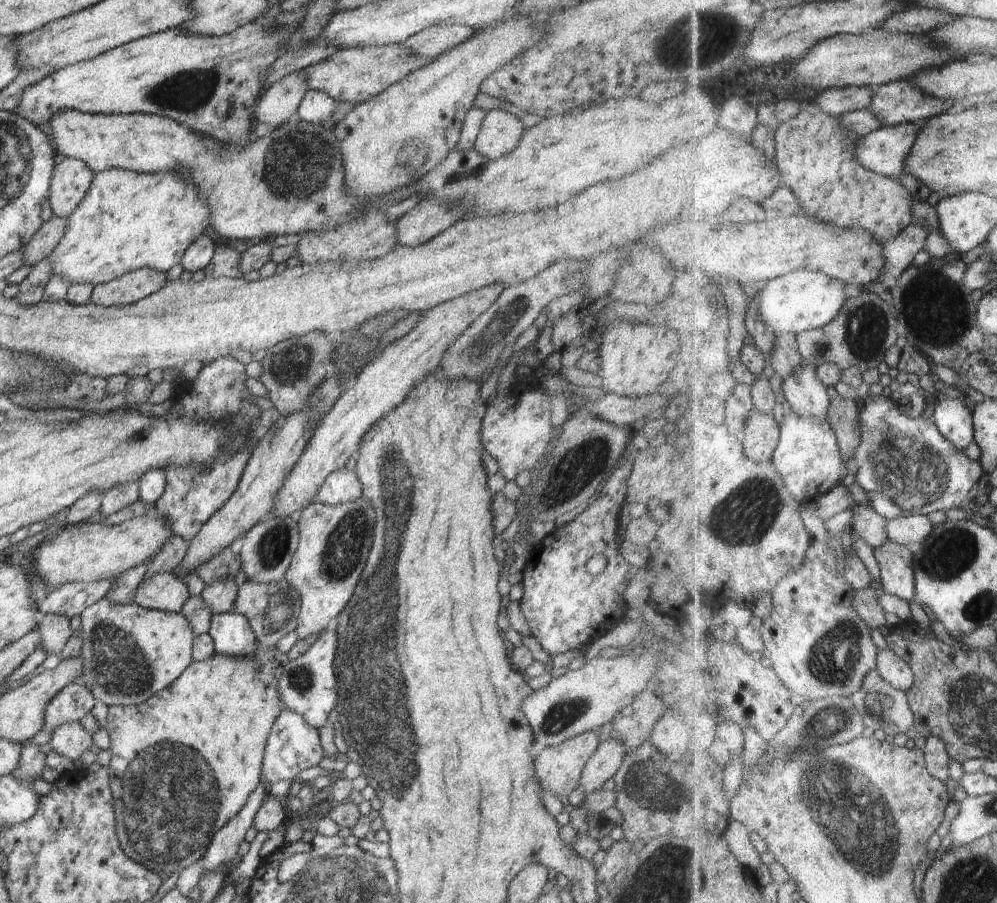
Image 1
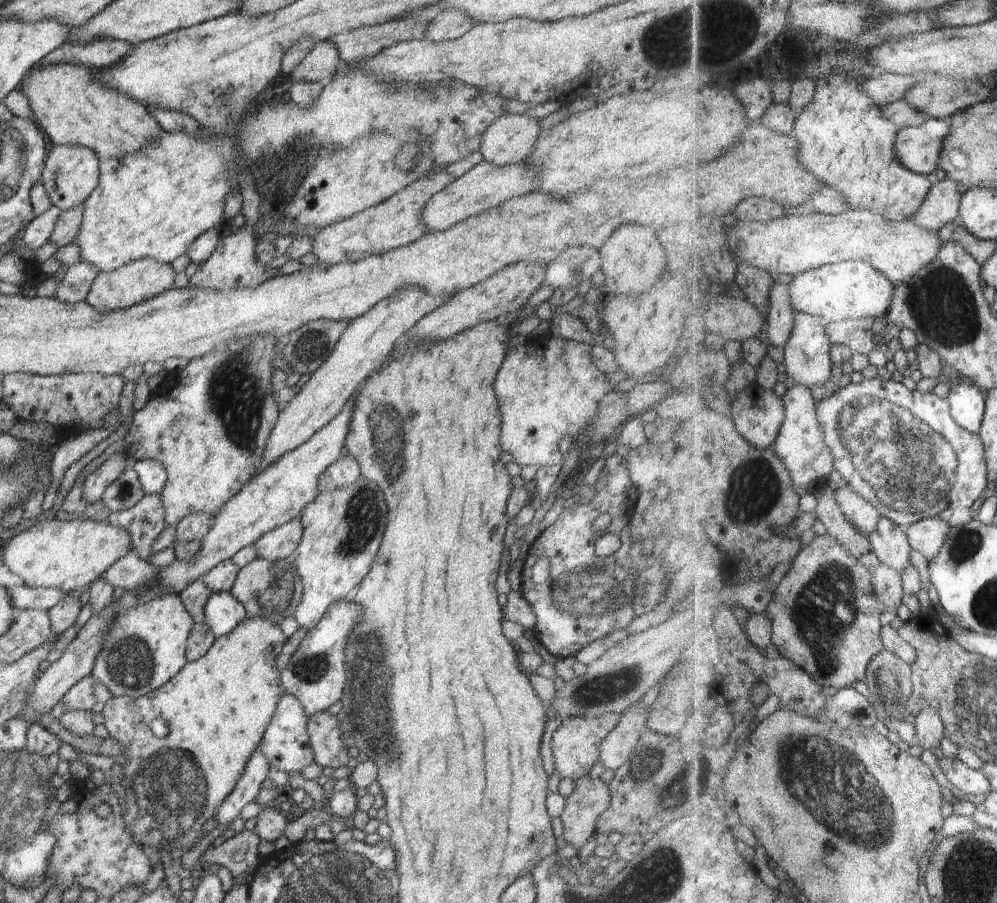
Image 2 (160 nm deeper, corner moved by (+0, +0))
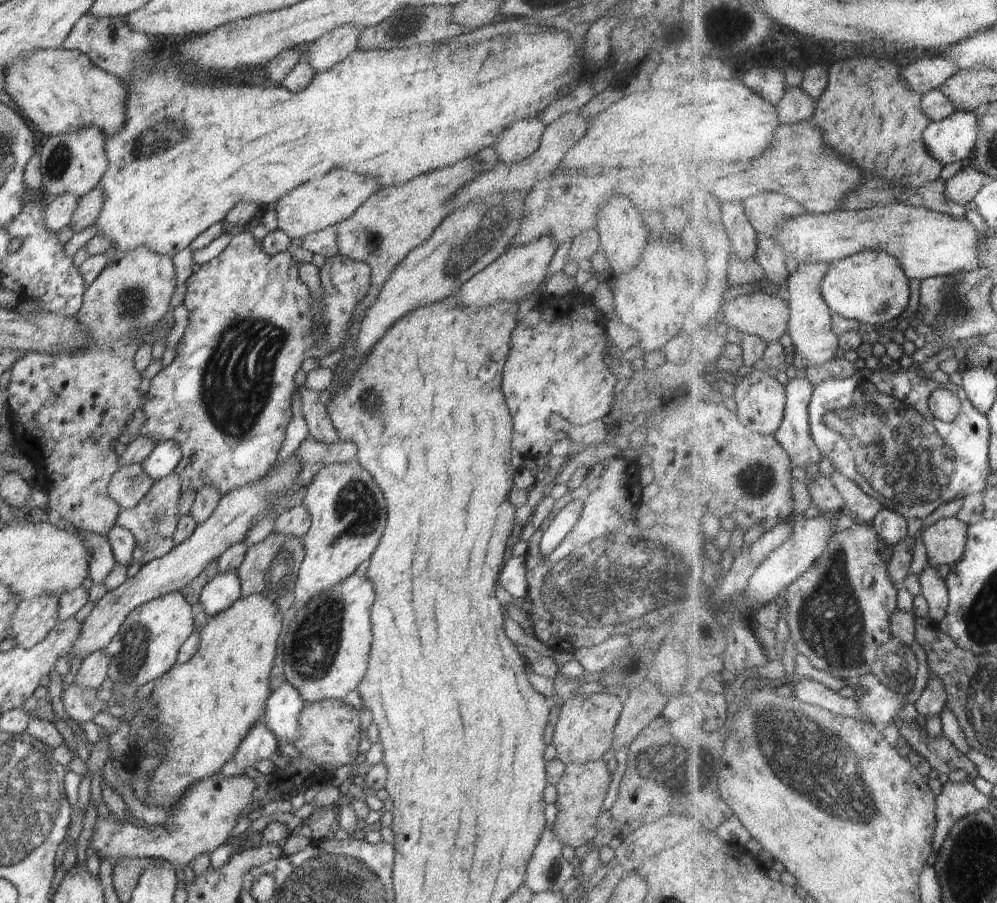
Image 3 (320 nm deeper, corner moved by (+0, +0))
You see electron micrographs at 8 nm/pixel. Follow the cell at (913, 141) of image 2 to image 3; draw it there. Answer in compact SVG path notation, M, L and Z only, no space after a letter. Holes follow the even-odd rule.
M958 111L953 116L932 125L924 134L924 142L942 166L954 162L969 163L974 157L980 134L980 116L974 112Z

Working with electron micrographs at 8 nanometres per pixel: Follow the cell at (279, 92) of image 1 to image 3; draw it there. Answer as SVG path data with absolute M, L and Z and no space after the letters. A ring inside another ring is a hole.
M343 25L324 34L313 44L304 59L316 73L328 71L339 64L352 52L357 51L357 43L363 30L355 25Z

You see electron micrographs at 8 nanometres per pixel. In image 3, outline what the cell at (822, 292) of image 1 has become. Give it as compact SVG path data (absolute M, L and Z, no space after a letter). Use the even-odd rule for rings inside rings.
M870 250L838 261L822 282L822 294L832 312L876 327L893 326L906 314L912 296L909 278L896 256Z

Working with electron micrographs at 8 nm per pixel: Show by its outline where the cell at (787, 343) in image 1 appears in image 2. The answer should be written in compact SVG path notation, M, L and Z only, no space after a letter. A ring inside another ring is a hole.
M789 282L775 283L766 327L769 344L783 348L783 350L787 348L788 342L796 330L796 316L794 306L792 306L792 298L790 298Z

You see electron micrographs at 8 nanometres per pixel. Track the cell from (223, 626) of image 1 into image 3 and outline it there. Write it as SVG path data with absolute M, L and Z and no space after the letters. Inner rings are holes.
M224 572L214 576L203 587L199 604L209 618L228 609L239 597L241 597L241 581L237 572Z

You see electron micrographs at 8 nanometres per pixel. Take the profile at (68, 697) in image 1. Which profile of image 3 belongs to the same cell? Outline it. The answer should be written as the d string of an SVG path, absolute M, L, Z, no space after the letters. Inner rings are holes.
M105 649L88 654L81 660L78 674L74 678L76 685L87 687L88 689L98 691L104 680L108 677L110 660Z

